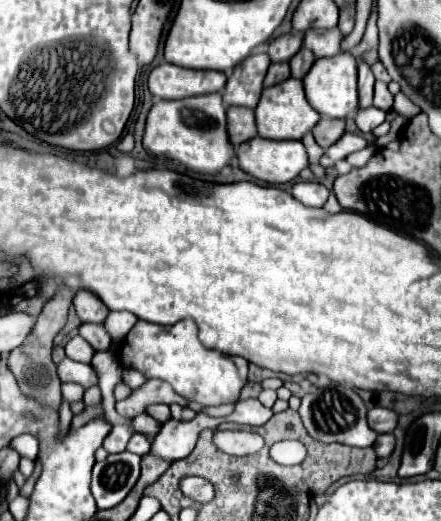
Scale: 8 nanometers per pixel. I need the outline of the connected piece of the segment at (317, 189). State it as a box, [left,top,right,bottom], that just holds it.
[291,182,329,208]

